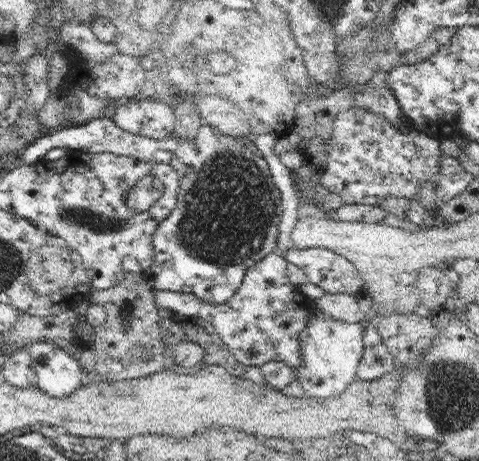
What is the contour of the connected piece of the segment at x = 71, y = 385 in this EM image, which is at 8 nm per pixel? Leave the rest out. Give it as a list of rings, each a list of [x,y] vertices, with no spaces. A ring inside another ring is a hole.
[[[32,342],[26,348],[37,376],[36,385],[42,391],[52,397],[64,398],[81,387],[84,368],[60,346]]]

